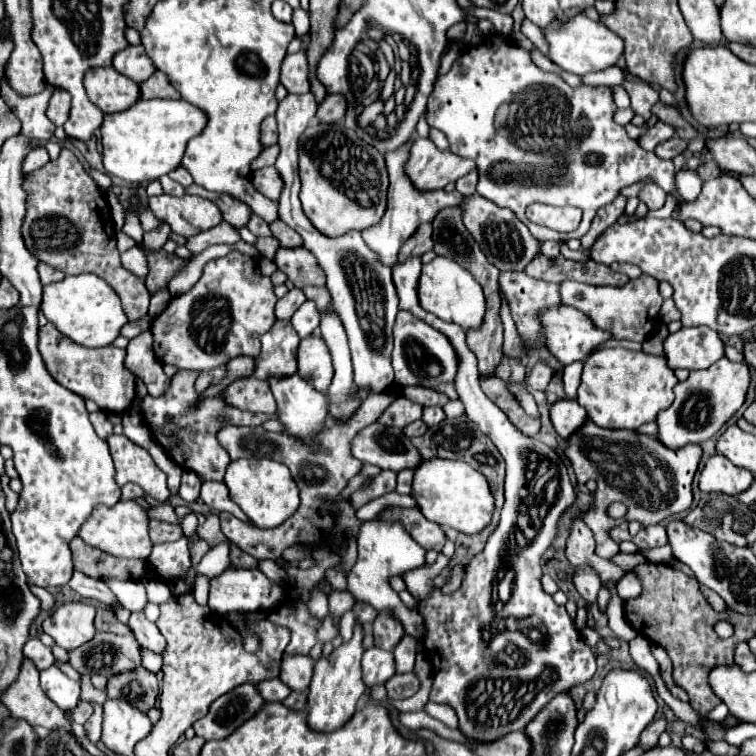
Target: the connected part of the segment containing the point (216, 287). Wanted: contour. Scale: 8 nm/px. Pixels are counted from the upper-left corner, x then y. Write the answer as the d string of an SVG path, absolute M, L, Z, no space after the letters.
M233 251L209 261L191 291L173 297L165 311L153 319L153 351L161 363L169 361L175 367L219 367L239 355L257 357L261 349L259 337L277 319L275 303L273 283L259 273L257 261Z

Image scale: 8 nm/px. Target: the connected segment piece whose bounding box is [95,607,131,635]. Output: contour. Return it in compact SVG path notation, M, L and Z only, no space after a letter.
M99 607L97 609L97 617L95 617L95 627L97 631L109 631L115 635L129 635L129 627L119 623L117 617L113 615L113 611L109 611L107 607Z

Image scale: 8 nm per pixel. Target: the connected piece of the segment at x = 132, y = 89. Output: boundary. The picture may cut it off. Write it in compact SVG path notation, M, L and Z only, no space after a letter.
M95 67L85 75L85 89L89 99L103 113L117 113L129 109L139 99L139 85L113 67Z

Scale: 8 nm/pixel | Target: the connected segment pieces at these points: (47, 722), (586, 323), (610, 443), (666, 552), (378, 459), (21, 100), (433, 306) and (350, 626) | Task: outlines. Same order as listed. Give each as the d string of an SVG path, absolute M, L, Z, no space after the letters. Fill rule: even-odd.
M25 659L17 681L3 693L3 705L11 711L13 717L29 721L29 725L45 727L47 731L67 731L75 737L71 723L65 713L53 705L39 687L39 671L35 665Z
M557 305L557 307L549 307L549 309L541 309L537 319L541 323L541 335L545 337L547 351L561 365L569 365L573 361L583 361L595 347L599 347L603 341L607 341L611 337L607 331L595 329L591 319L585 313L581 313L569 305Z
M585 419L585 423L567 439L567 445L563 449L563 455L569 459L577 481L585 485L589 479L595 479L597 485L597 499L593 499L593 505L585 511L581 511L581 519L589 525L589 529L595 533L597 541L597 555L603 559L609 559L615 555L617 547L611 539L603 539L603 533L611 527L615 527L615 519L605 515L605 509L613 501L621 501L627 505L627 515L623 519L627 521L639 521L641 525L657 525L663 519L671 515L679 515L687 511L693 503L691 493L691 481L699 467L703 449L701 445L685 445L681 449L669 449L661 445L655 437L629 431L629 429L605 429L595 425L591 419ZM593 451L599 453L591 457ZM687 497L687 499L685 499ZM605 499L605 505L597 505L597 501Z
M668 543L661 547L645 549L645 551L639 551L639 553L641 553L641 555L643 555L643 557L645 557L645 559L647 559L648 562L651 563L666 563L671 558L673 558L672 549Z
M379 421L363 427L353 437L351 455L363 463L391 471L401 471L405 467L413 469L421 463L421 455L411 439L401 429L387 427Z
M7 81L1 83L1 97L9 105L9 109L19 117L21 133L29 139L37 139L41 145L53 139L55 131L55 125L45 117L51 91L53 87L47 87L43 93L37 93L33 97L17 97L17 93L7 87Z
M435 257L431 263L423 265L421 277L419 277L419 301L421 307L439 319L447 323L459 325L465 333L471 329L479 329L483 325L485 317L485 297L481 285L473 279L473 275L455 261L449 261L447 257Z
M347 611L345 615L341 615L339 622L339 633L343 635L343 641L349 641L349 637L353 635L355 625L355 614L353 611Z

